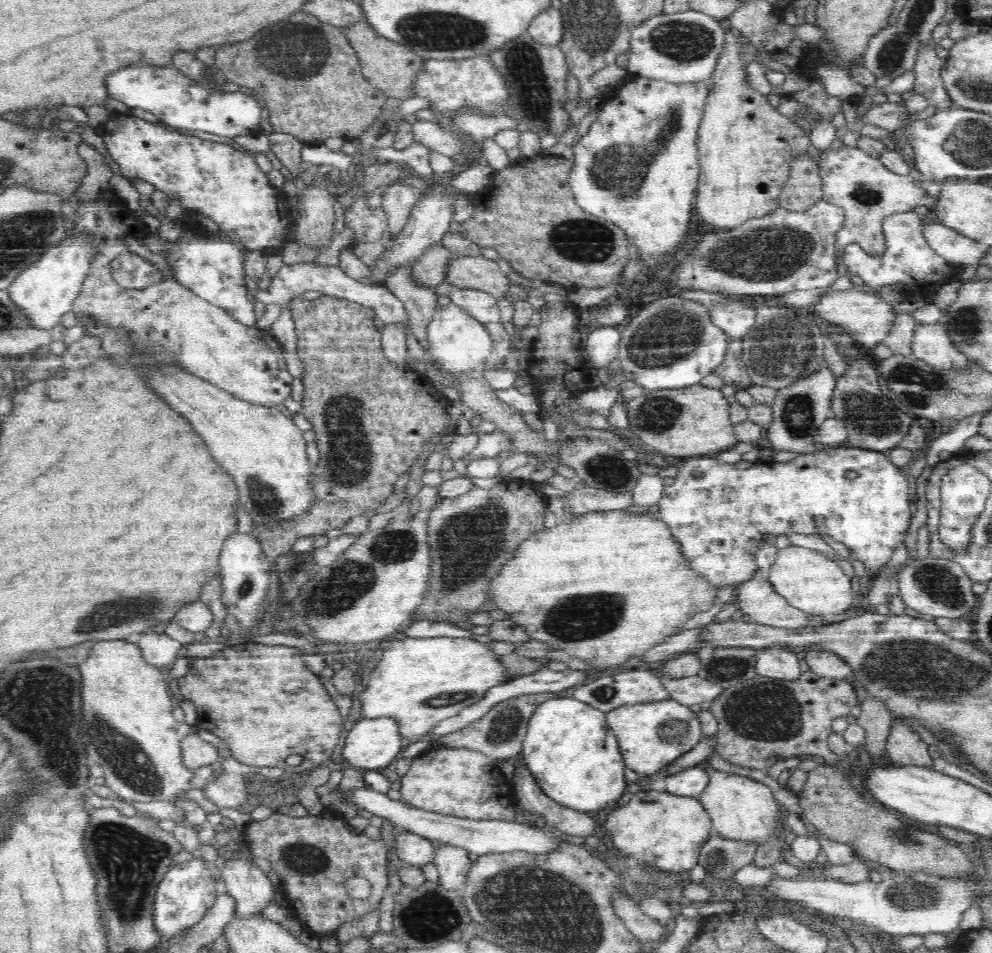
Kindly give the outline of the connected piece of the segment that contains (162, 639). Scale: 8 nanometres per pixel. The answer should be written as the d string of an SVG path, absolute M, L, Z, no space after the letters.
M152 629L134 633L129 638L139 645L143 659L158 669L173 663L184 649L180 642L167 634L154 633Z

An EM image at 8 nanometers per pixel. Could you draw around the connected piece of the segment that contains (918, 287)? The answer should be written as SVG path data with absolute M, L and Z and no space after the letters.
M897 212L887 216L882 224L883 239L879 256L866 252L859 244L847 244L843 249L843 264L846 274L857 281L864 289L882 288L885 285L903 286L901 291L905 300L915 300L921 297L930 302L932 294L942 284L958 280L959 267L954 267L948 260L927 243L922 228L923 220L919 219L918 212Z

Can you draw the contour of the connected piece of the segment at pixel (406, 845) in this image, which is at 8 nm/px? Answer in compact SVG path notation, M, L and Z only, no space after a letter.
M412 832L402 834L393 839L396 854L404 865L423 867L428 862L433 862L436 857L436 844Z

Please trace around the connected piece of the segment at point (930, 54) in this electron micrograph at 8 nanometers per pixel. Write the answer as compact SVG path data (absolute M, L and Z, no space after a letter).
M928 44L920 46L913 68L915 72L913 90L926 98L930 106L934 106L938 111L956 107L956 104L950 101L951 98L941 79L941 68L944 63L945 61L934 52L932 44Z

